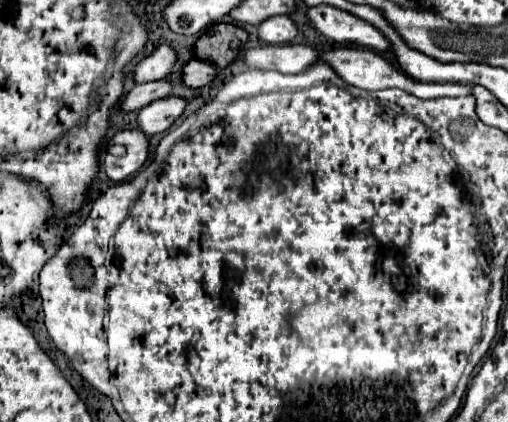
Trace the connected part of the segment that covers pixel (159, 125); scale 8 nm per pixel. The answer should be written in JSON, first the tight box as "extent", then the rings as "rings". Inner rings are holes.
{"extent":[136,96,186,136],"rings":[[[172,96],[172,98],[160,98],[154,104],[148,104],[148,106],[140,108],[140,112],[136,116],[138,130],[144,132],[146,136],[162,134],[184,112],[184,104],[186,102],[182,98]]]}

